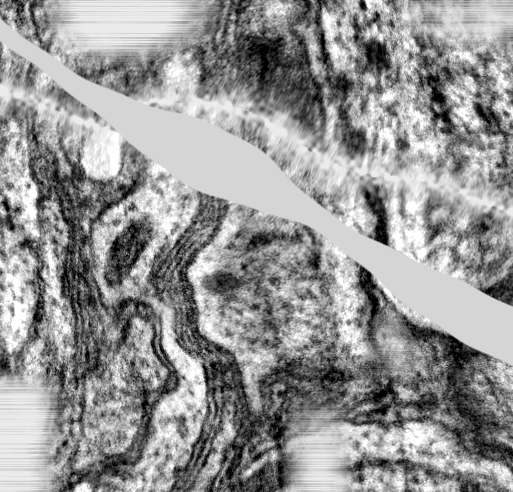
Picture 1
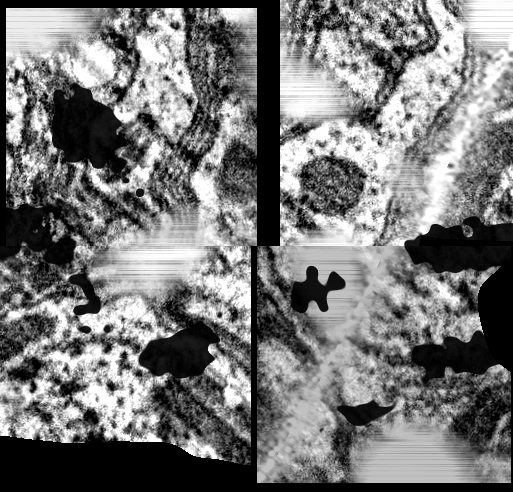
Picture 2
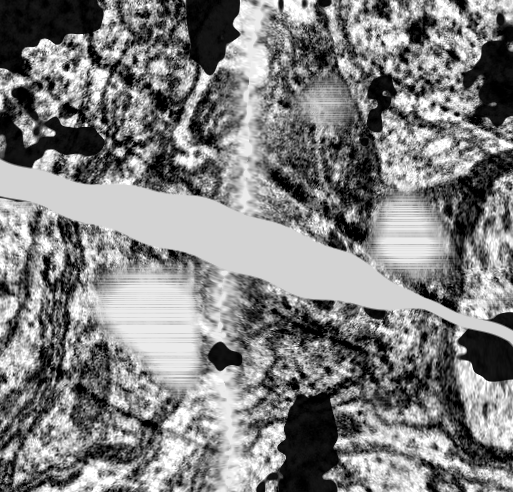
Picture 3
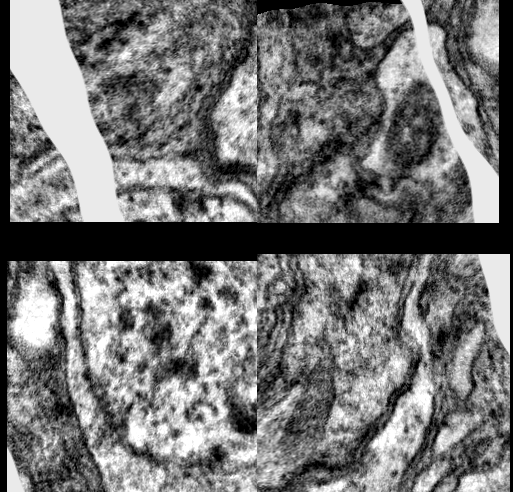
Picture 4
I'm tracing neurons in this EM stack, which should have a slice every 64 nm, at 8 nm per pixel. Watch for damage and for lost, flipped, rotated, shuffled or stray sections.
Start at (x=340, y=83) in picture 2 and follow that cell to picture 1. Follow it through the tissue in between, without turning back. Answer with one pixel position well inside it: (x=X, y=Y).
(x=114, y=399)

